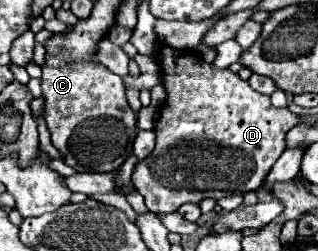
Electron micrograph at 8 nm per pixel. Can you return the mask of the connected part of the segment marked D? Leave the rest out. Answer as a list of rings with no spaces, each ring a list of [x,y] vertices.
[[[162,46],[158,60],[168,96],[154,128],[156,148],[148,158],[138,160],[132,172],[132,184],[144,196],[146,208],[170,214],[182,204],[212,198],[212,186],[216,200],[258,190],[286,148],[286,132],[300,118],[288,108],[272,106],[270,96],[252,90],[238,74],[204,64],[194,52]]]

